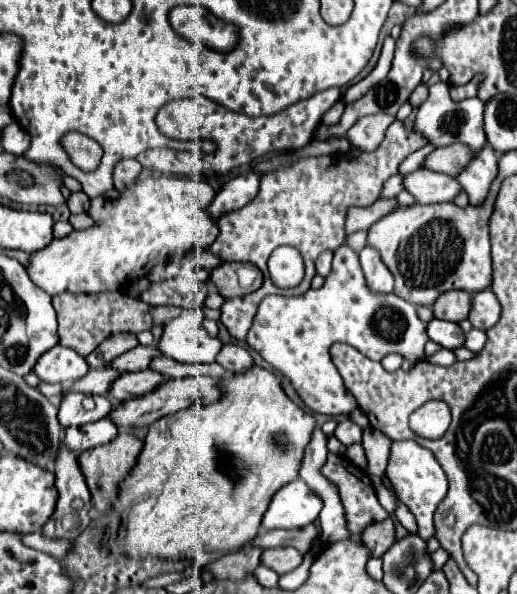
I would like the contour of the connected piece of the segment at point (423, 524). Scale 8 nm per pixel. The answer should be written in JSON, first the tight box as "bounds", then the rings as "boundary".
{"bounds":[386,440,448,540],"boundary":[[[404,440],[404,442],[392,442],[390,448],[390,460],[388,460],[388,468],[386,468],[386,476],[390,478],[398,498],[408,506],[408,510],[414,514],[416,524],[418,524],[418,536],[422,540],[428,540],[434,536],[434,524],[432,524],[432,516],[434,510],[438,508],[440,500],[444,500],[446,496],[446,488],[448,488],[448,480],[444,470],[440,468],[440,464],[436,462],[434,454],[422,446],[418,446],[414,440]]]}

